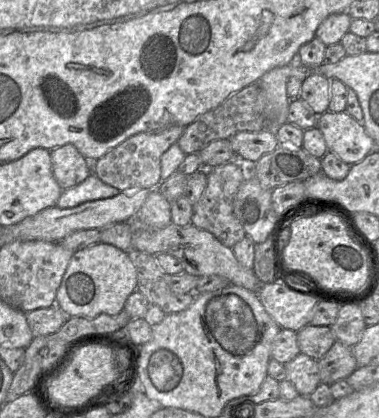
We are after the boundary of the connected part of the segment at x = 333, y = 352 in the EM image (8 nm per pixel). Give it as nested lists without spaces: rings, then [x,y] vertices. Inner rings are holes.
[[[336,340],[330,350],[318,360],[322,383],[331,385],[346,379],[358,368],[352,348]]]

